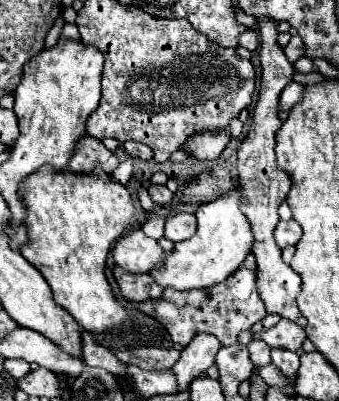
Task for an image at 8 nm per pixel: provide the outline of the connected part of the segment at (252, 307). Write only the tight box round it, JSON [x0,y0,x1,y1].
[135,265,265,345]

